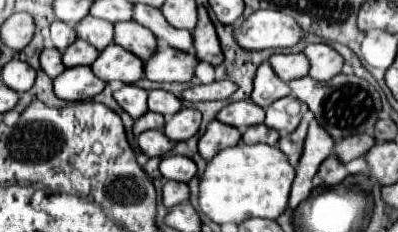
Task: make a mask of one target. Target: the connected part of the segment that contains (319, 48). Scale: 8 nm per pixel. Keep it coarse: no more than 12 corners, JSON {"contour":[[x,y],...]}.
{"contour":[[326,43],[302,51],[308,75],[328,81],[342,71],[344,59]]}

